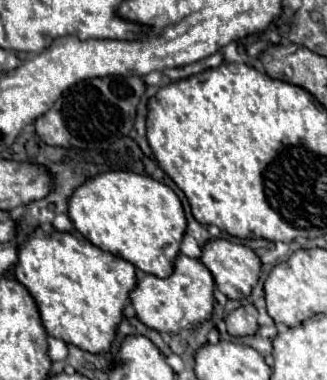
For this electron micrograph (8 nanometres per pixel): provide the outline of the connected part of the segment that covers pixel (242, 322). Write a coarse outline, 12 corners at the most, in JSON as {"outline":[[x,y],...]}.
{"outline":[[242,305],[228,313],[228,333],[234,337],[254,335],[258,311]]}

